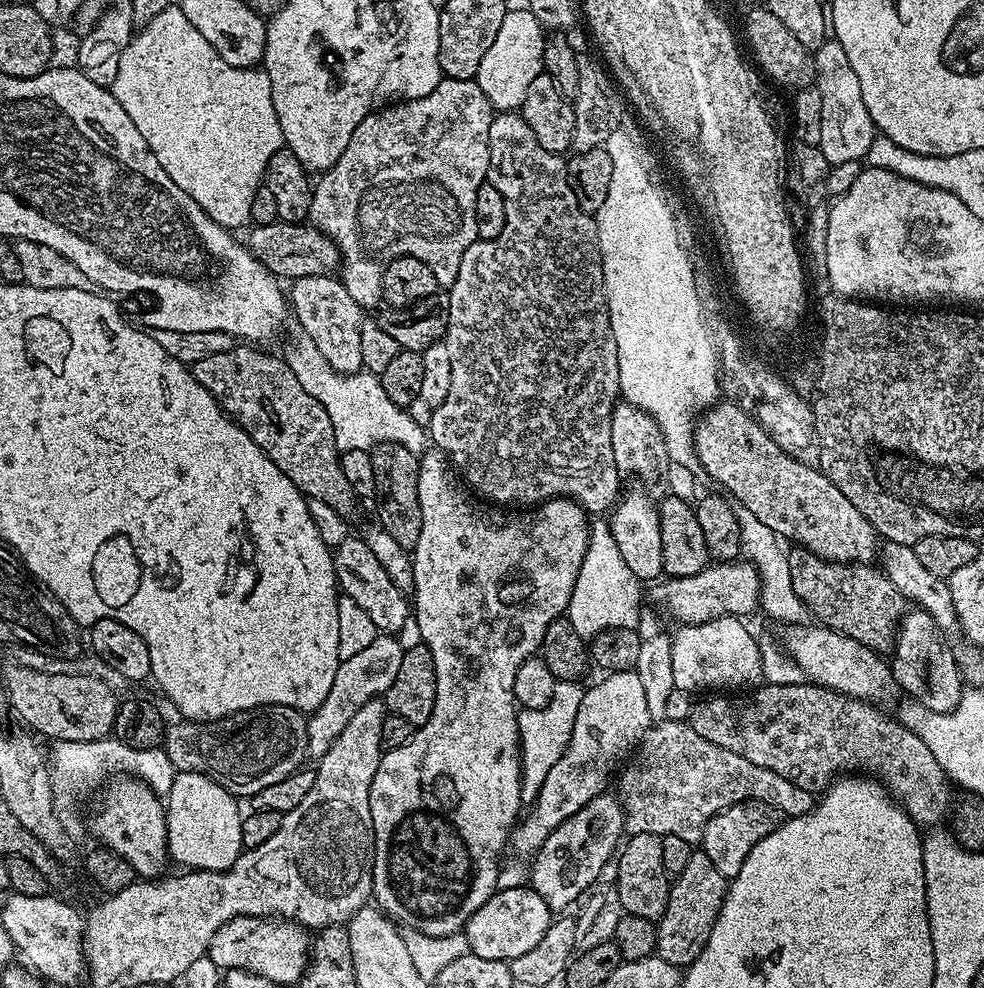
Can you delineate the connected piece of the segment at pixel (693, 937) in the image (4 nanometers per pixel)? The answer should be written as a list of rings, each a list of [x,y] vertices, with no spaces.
[[[693,851],[690,862],[686,862],[686,870],[682,870],[682,874],[671,881],[668,889],[666,910],[656,924],[655,955],[677,966],[693,964],[698,954],[702,954],[710,938],[710,930],[714,930],[714,922],[722,910],[728,886],[729,881],[718,874],[714,862],[710,862],[704,851]]]

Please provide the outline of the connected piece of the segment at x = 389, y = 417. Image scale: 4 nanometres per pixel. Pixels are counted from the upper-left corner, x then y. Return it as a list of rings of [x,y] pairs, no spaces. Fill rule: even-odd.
[[[299,326],[293,329],[292,345],[289,346],[288,353],[283,355],[283,359],[290,366],[290,370],[294,370],[294,378],[302,382],[302,390],[306,390],[306,394],[311,394],[313,398],[318,398],[326,414],[330,414],[330,426],[334,426],[334,442],[339,452],[372,450],[377,446],[390,444],[400,444],[417,454],[425,451],[426,432],[421,421],[419,424],[408,408],[400,408],[390,402],[386,390],[382,390],[382,382],[377,373],[361,370],[353,375],[343,376],[341,372],[335,372],[326,362],[326,358],[322,358],[318,346],[310,342],[304,329]]]

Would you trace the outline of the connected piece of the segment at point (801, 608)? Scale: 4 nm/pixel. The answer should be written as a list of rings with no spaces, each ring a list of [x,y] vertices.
[[[738,506],[736,513],[738,514],[738,524],[741,531],[741,557],[747,563],[755,566],[759,572],[761,611],[765,611],[774,620],[786,622],[785,625],[788,626],[807,623],[810,613],[805,604],[798,598],[798,594],[794,591],[790,577],[788,552],[785,548],[782,548],[783,543],[779,540],[776,532],[770,530],[768,526],[763,525],[745,507]]]

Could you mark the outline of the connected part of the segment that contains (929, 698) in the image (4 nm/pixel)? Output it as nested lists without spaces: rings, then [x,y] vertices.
[[[920,608],[905,611],[898,622],[894,647],[890,652],[890,667],[893,681],[908,696],[913,696],[919,707],[929,712],[953,712],[960,700],[962,677],[949,641],[943,632]]]

